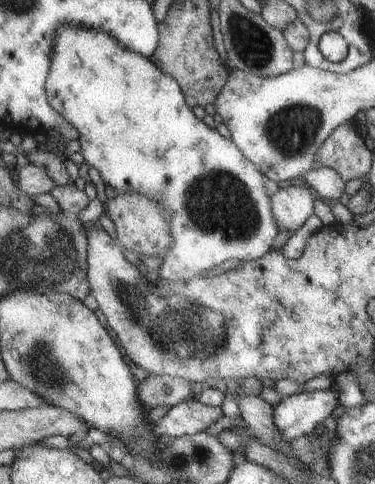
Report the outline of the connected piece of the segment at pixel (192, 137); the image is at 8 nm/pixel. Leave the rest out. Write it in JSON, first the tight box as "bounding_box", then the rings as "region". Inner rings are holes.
{"bounding_box":[45,24,280,280],"region":[[[64,24],[62,30],[58,30],[58,36],[54,40],[54,54],[52,63],[49,66],[48,79],[45,81],[46,92],[48,93],[49,104],[74,128],[78,130],[82,156],[90,167],[100,171],[100,176],[106,186],[116,189],[118,194],[126,192],[138,192],[160,206],[164,206],[164,212],[168,214],[168,224],[170,232],[174,236],[174,244],[166,252],[164,263],[160,266],[160,278],[163,280],[190,280],[190,278],[200,276],[208,268],[222,264],[227,260],[240,260],[242,262],[254,261],[266,255],[273,249],[274,240],[277,239],[280,228],[278,228],[277,217],[274,216],[273,199],[266,191],[266,178],[260,169],[248,161],[242,150],[230,138],[223,138],[217,130],[210,130],[202,120],[198,120],[192,114],[192,108],[186,104],[184,91],[173,77],[161,72],[150,58],[140,56],[136,52],[130,52],[124,48],[116,38],[112,38],[106,32],[92,30],[92,28],[82,28],[74,24]]]}

